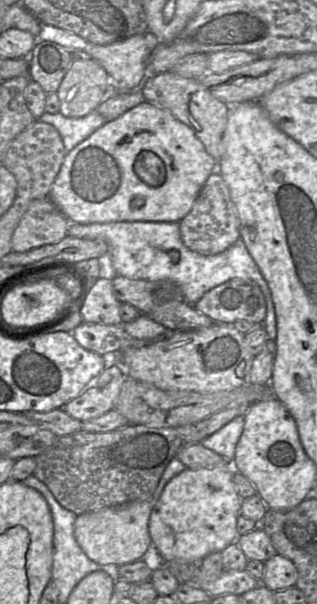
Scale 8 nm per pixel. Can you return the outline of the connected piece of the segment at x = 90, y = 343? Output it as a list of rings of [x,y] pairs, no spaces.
[[[81,323],[71,333],[86,350],[104,355],[107,352],[121,351],[128,342],[123,325]]]

